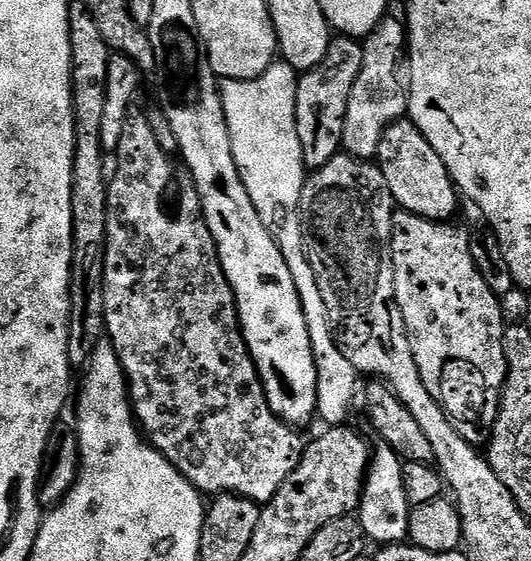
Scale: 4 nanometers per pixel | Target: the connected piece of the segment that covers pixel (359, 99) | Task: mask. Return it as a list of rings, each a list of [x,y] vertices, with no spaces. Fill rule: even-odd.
[[[392,19],[381,20],[370,35],[363,37],[362,70],[358,70],[358,82],[354,82],[354,90],[350,90],[350,102],[346,106],[343,151],[365,162],[376,160],[384,132],[391,124],[405,119],[408,110],[408,34],[401,21],[399,24]]]

